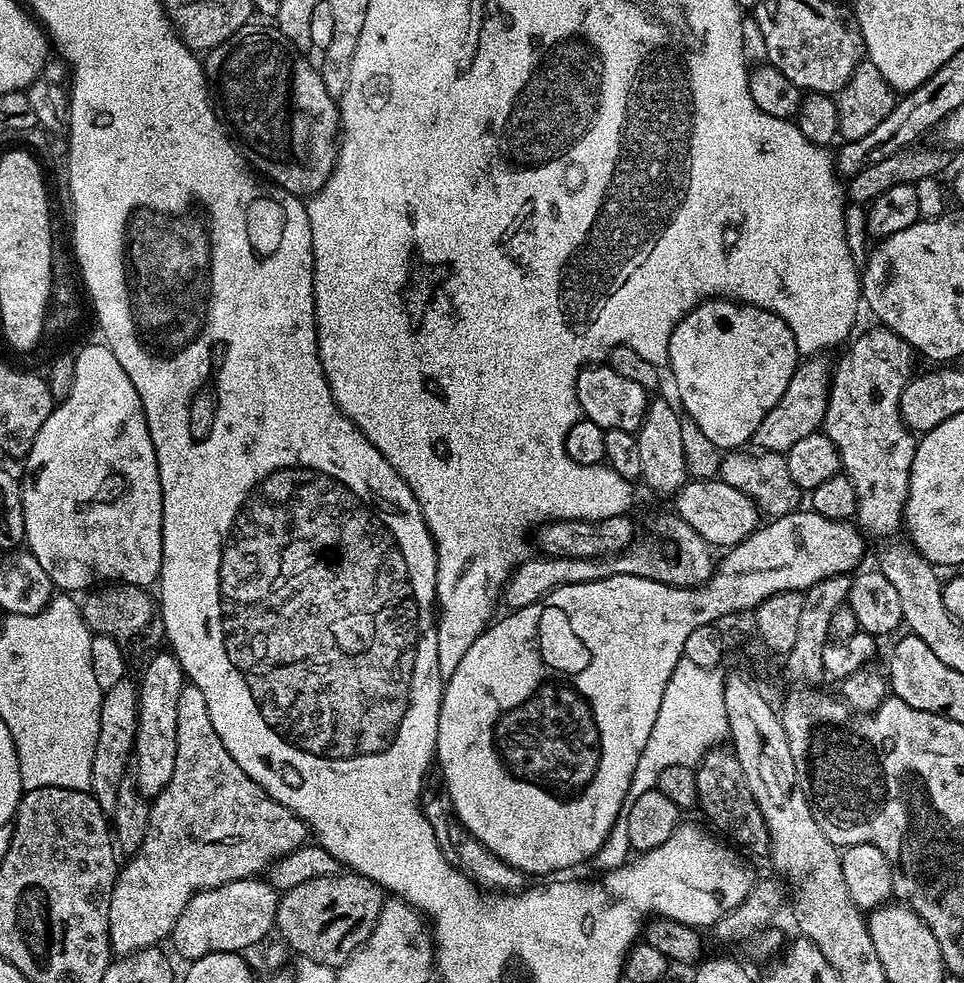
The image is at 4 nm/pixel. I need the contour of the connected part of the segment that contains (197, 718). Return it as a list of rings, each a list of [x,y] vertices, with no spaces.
[[[190,682],[185,683],[182,694],[178,697],[178,754],[174,758],[174,774],[170,774],[170,782],[166,782],[163,790],[151,801],[148,817],[150,818],[150,826],[146,830],[146,838],[140,849],[127,861],[128,865],[125,868],[123,865],[119,869],[116,885],[110,894],[110,930],[108,933],[110,934],[112,951],[117,957],[128,956],[143,948],[155,948],[163,945],[163,940],[165,943],[171,937],[174,922],[178,922],[178,914],[182,914],[182,910],[186,910],[186,902],[190,902],[190,898],[195,892],[217,888],[226,882],[259,877],[283,856],[303,847],[310,836],[310,829],[303,820],[298,819],[290,810],[286,810],[286,806],[282,806],[282,802],[274,802],[274,798],[270,798],[270,794],[266,794],[266,790],[262,790],[262,786],[258,786],[258,782],[254,782],[254,778],[250,778],[250,774],[246,774],[246,770],[242,770],[242,766],[238,766],[238,762],[234,762],[234,758],[230,758],[230,750],[226,750],[226,746],[222,746],[222,738],[218,738],[218,730],[214,730],[214,722],[210,722],[206,694],[202,694],[202,690],[198,690],[198,686],[194,686]]]

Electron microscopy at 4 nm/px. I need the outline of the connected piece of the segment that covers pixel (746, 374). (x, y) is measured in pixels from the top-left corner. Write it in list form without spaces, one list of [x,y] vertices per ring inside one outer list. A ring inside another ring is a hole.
[[[717,298],[704,300],[697,308],[690,309],[674,326],[667,367],[672,368],[672,380],[680,395],[678,404],[683,415],[693,420],[714,446],[721,450],[740,450],[751,441],[764,415],[774,410],[778,398],[782,398],[800,359],[794,334],[782,318],[752,304]]]

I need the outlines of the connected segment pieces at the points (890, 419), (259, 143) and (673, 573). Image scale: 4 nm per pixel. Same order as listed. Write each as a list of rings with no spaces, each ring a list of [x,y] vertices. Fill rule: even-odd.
[[[875,327],[869,332],[862,333],[860,337],[857,335],[847,345],[848,353],[840,361],[835,361],[822,425],[824,435],[830,438],[830,442],[834,442],[838,450],[843,475],[848,476],[850,482],[854,482],[854,494],[858,494],[855,519],[869,537],[892,536],[899,528],[901,531],[917,442],[917,437],[905,426],[900,417],[902,390],[914,375],[912,347],[889,328]]]
[[[249,23],[248,27],[230,34],[226,42],[214,46],[206,53],[202,60],[204,76],[222,113],[222,123],[236,147],[244,153],[245,160],[275,187],[294,198],[310,198],[322,190],[336,165],[338,137],[342,132],[340,105],[337,97],[326,90],[326,82],[322,82],[319,67],[304,57],[307,55],[301,54],[280,33],[279,28],[267,28],[264,24],[256,23]]]
[[[664,512],[649,522],[649,530],[656,532],[653,536],[646,537],[640,545],[637,543],[635,546],[629,546],[614,556],[601,556],[599,560],[591,560],[590,558],[536,554],[536,557],[533,555],[531,558],[521,560],[512,569],[510,578],[504,584],[503,607],[505,604],[505,609],[508,610],[525,608],[533,604],[535,600],[549,596],[562,586],[578,586],[622,574],[650,578],[679,588],[697,588],[699,584],[707,584],[714,571],[713,549],[696,533],[694,526],[686,523],[679,514],[669,512]]]

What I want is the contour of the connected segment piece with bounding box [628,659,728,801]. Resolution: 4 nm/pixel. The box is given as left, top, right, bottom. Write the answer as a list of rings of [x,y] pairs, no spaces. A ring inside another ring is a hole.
[[[683,659],[674,666],[674,674],[670,674],[670,682],[666,686],[666,694],[662,694],[662,706],[658,706],[658,718],[654,722],[654,730],[650,730],[650,738],[646,738],[646,746],[638,758],[638,766],[634,766],[634,778],[630,778],[628,800],[634,801],[641,794],[653,791],[659,782],[662,770],[670,766],[699,765],[705,754],[725,743],[728,736],[728,719],[726,718],[726,702],[724,701],[724,676],[716,668],[703,668],[694,662]]]

